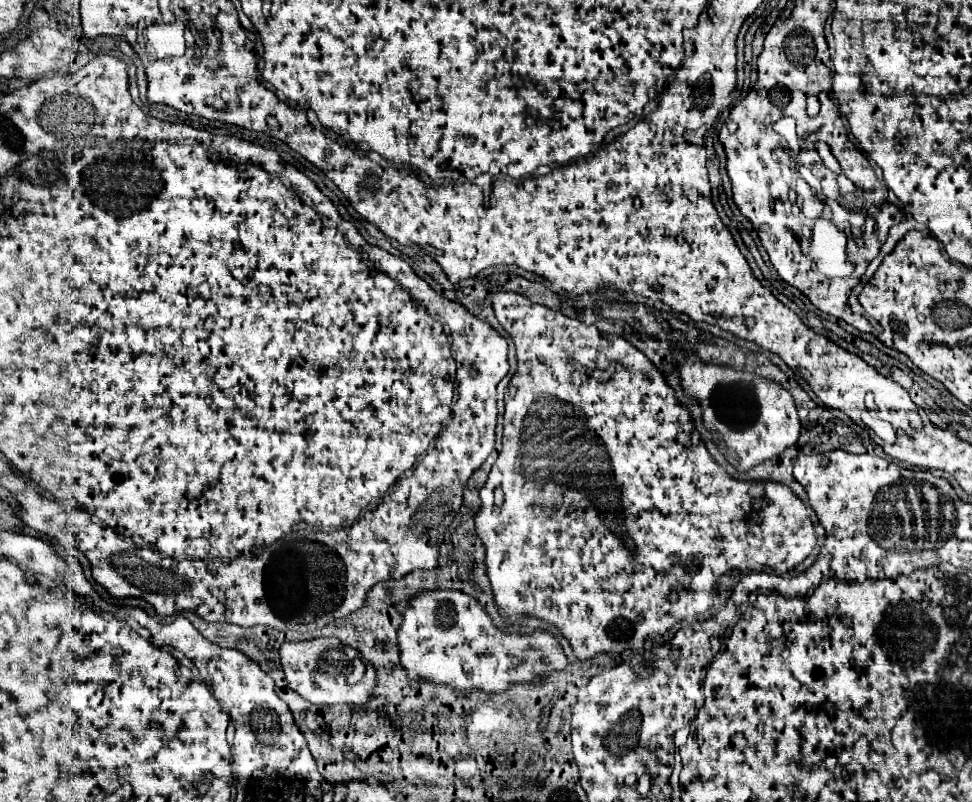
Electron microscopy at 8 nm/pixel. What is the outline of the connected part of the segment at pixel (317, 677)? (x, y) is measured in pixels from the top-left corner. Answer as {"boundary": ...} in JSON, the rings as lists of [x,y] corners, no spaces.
{"boundary":[[[314,638],[304,642],[284,642],[280,646],[280,664],[286,674],[288,688],[298,692],[302,698],[316,706],[334,706],[334,704],[350,704],[350,706],[366,706],[366,702],[372,698],[372,686],[376,684],[376,670],[372,664],[368,664],[362,654],[346,644],[342,644],[338,638]]]}

